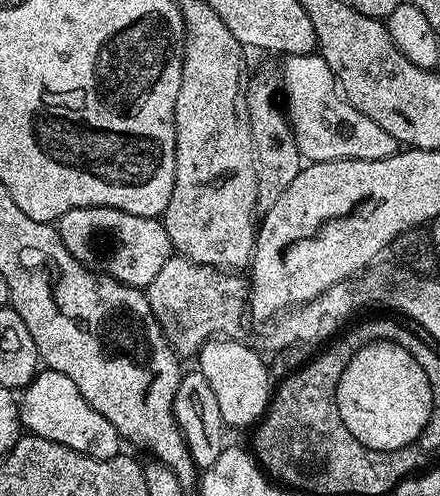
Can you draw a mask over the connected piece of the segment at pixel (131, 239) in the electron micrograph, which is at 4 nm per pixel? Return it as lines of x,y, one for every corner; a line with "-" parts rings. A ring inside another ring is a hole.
110,206
75,208
58,218
55,225
67,252
71,252
71,256
75,256
75,260
82,262
91,272
106,274
109,278
119,280
128,286
147,288
151,284
151,280
155,280
155,276
159,276
163,264
167,264
167,260
174,257
175,254
171,240
165,231
164,221
135,216
131,212
123,212

